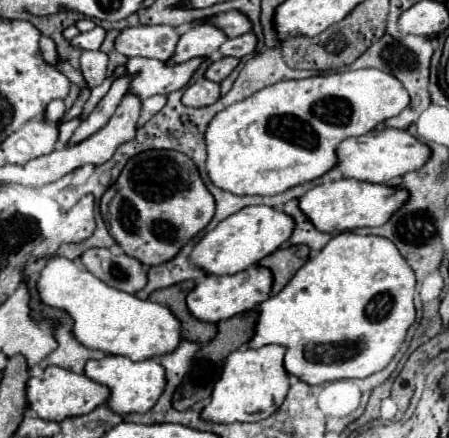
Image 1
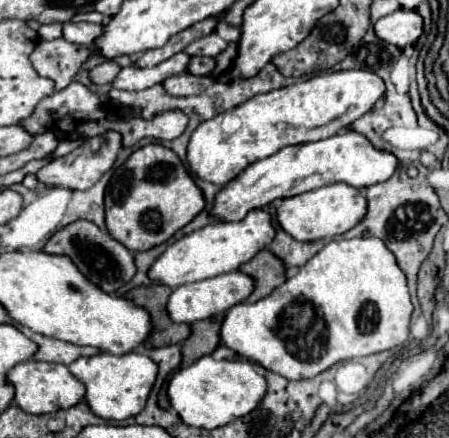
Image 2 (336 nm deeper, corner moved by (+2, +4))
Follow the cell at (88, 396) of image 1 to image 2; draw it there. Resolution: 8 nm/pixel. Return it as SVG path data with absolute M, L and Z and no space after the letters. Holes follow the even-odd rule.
M24 361L12 367L6 375L6 381L14 385L14 401L16 405L32 415L44 415L58 409L68 409L78 405L84 399L84 385L70 373L70 369L62 363L44 363L44 361Z

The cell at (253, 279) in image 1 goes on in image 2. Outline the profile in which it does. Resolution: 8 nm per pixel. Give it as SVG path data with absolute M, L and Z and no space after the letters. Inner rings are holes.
M238 271L224 273L206 281L188 283L188 285L174 289L168 299L166 309L174 323L194 323L200 319L208 319L216 313L226 313L230 307L246 301L246 297L250 295L250 289L254 289L254 285L250 285L250 277L246 277L244 273L238 273Z

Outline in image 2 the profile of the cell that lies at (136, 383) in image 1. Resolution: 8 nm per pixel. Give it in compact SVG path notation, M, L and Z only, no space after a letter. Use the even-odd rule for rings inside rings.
M98 353L94 357L80 357L68 365L70 373L80 379L86 387L84 401L88 403L90 411L106 421L124 421L128 417L138 415L148 399L148 393L156 381L158 365L142 353L126 353L126 355L112 355L112 353Z

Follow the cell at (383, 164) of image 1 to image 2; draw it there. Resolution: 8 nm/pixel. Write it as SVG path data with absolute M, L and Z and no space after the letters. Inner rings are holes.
M344 129L316 143L284 147L278 153L248 165L216 193L214 205L208 213L218 221L240 221L252 209L262 209L276 199L296 197L300 193L314 191L330 183L346 183L356 189L382 183L394 175L396 167L398 159L392 153L378 151L364 135Z

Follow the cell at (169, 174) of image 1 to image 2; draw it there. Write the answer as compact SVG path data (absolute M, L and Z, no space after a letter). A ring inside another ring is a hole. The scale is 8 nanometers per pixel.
M160 143L136 149L126 163L114 171L106 187L106 229L132 253L168 241L202 209L202 191L196 187L178 155Z

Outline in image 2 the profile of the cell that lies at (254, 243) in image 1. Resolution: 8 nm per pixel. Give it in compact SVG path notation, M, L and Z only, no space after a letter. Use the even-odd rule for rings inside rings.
M262 209L250 211L242 221L236 223L214 221L168 245L166 251L150 265L148 277L154 283L166 285L170 289L194 281L204 281L222 273L236 271L242 263L250 261L250 257L254 257L258 249L264 249L272 239L274 239L274 227L270 215Z

